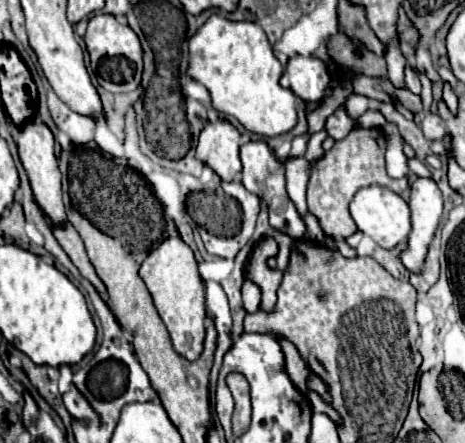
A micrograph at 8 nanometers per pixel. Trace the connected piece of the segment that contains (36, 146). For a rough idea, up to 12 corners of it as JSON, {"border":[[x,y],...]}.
{"border":[[42,121],[18,135],[20,161],[44,215],[66,221],[54,135]]}

